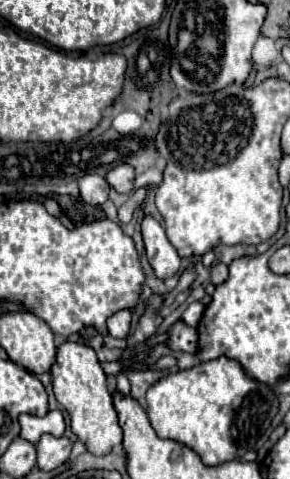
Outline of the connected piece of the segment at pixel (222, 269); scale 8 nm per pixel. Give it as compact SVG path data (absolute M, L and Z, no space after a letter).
M214 264L212 268L210 268L210 282L214 284L214 286L218 286L218 284L222 284L224 280L228 278L228 266L226 264Z

